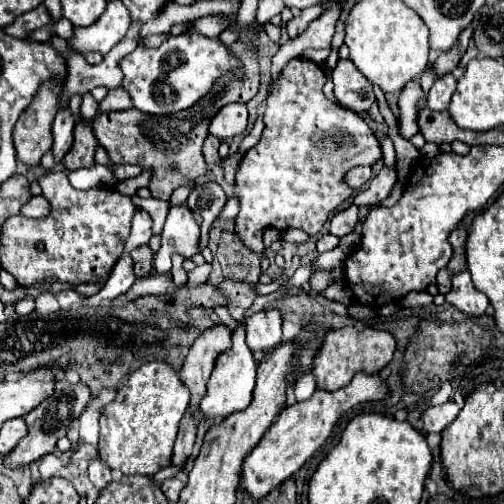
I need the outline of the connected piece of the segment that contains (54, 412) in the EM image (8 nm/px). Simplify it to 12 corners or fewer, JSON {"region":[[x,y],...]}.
{"region":[[85,383],[61,387],[25,421],[7,467],[53,453],[91,399]]}

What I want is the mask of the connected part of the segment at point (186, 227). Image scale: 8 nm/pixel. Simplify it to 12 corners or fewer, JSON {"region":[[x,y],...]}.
{"region":[[187,203],[173,205],[153,261],[157,273],[171,269],[173,253],[197,253],[199,225]]}

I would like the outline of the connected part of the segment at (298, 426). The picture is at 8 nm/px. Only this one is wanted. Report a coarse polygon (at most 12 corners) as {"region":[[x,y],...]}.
{"region":[[379,375],[287,407],[243,461],[237,499],[263,501],[357,403]]}

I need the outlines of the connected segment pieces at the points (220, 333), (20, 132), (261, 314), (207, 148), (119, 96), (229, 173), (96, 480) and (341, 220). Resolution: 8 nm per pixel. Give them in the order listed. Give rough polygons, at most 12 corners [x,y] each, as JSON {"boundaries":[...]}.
{"boundaries":[[[225,325],[207,329],[191,345],[179,379],[191,391],[187,411],[199,413],[215,357],[231,347]],[[39,89],[13,129],[17,159],[37,167],[51,149],[59,89]],[[263,309],[245,319],[247,345],[281,343],[281,313]],[[209,135],[203,145],[203,157],[207,161],[219,161],[219,141]],[[115,89],[99,103],[103,113],[131,109],[125,89]],[[235,153],[223,165],[227,183],[235,183],[243,153]],[[89,461],[89,479],[97,491],[111,483],[111,469]],[[357,205],[339,211],[329,233],[343,237],[357,223]]]}

